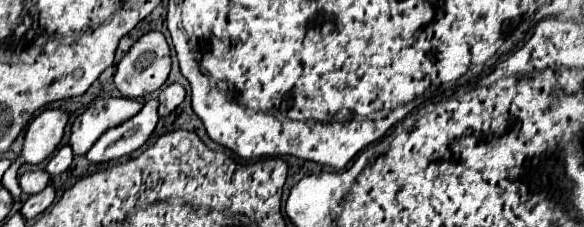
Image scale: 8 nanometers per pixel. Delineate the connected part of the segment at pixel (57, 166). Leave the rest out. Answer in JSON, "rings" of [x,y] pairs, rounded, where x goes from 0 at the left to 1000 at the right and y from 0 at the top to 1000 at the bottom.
{"rings":[[[110,639],[110,648],[103,648],[103,656],[89,683],[89,700],[86,700],[82,727],[75,736],[75,753],[79,753],[82,771],[89,771],[89,780],[92,780],[92,771],[103,771],[103,762],[110,762],[110,753],[120,736],[123,700],[127,700],[127,683],[123,683],[120,648]]]}

